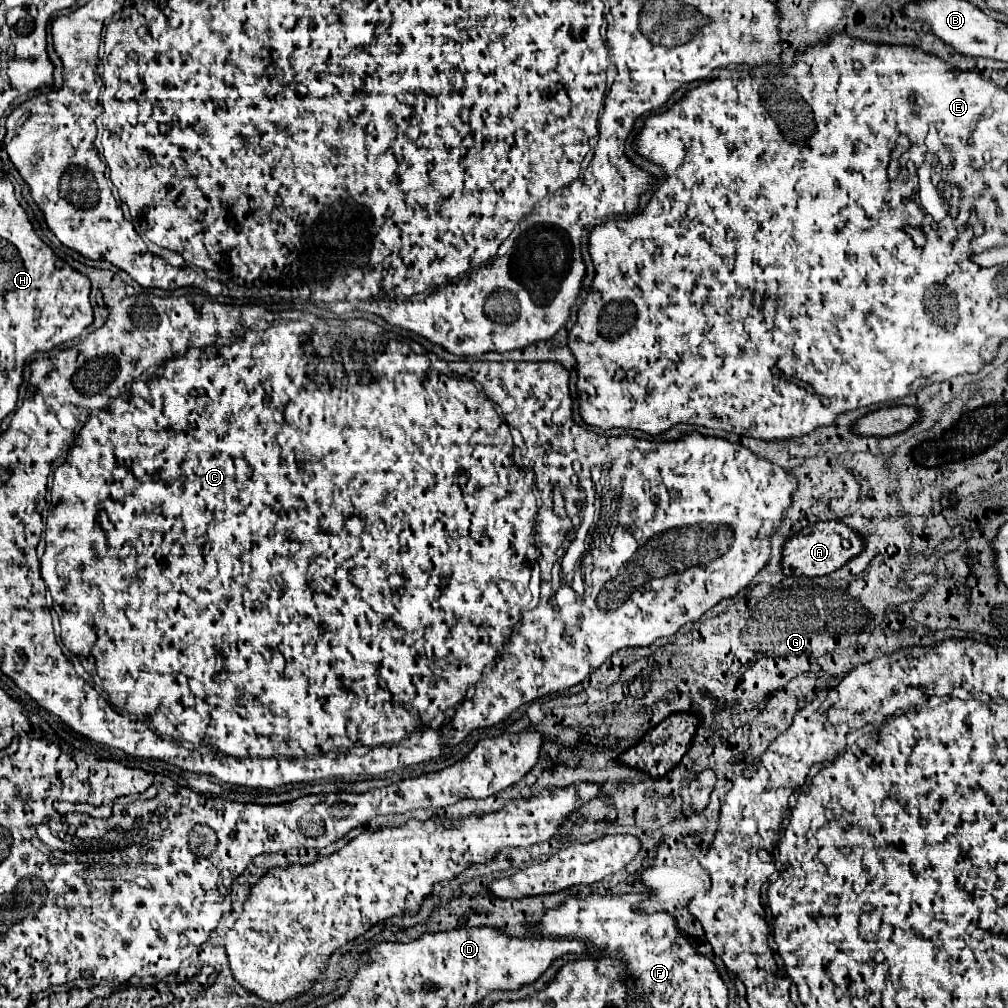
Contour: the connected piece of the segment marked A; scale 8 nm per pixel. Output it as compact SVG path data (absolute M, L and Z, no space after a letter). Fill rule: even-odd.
M829 520L829 522L817 522L807 528L803 528L797 536L787 540L785 552L783 552L783 572L785 576L825 576L835 572L837 568L843 568L851 558L859 556L865 548L865 540L861 534L857 534L853 528L849 528L841 520ZM841 534L851 534L851 548L845 550L841 546Z

